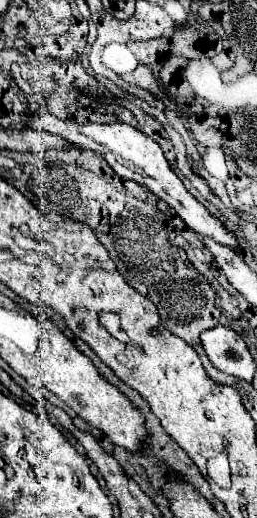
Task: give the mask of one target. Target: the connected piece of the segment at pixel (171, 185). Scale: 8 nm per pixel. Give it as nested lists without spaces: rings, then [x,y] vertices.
[[[39,112],[31,118],[31,126],[35,130],[45,130],[45,132],[51,132],[51,134],[57,134],[57,136],[63,136],[65,140],[77,144],[77,146],[83,146],[83,148],[89,148],[89,150],[95,150],[97,154],[101,154],[107,164],[121,176],[121,178],[127,178],[127,180],[133,180],[137,184],[143,184],[147,186],[155,196],[159,196],[163,202],[167,202],[181,218],[183,222],[193,230],[197,232],[199,236],[207,236],[223,246],[231,246],[235,248],[235,252],[239,252],[239,242],[237,238],[225,228],[225,224],[221,224],[201,202],[197,202],[189,192],[187,188],[183,186],[183,182],[175,176],[175,172],[171,170],[169,162],[165,160],[161,148],[149,138],[145,136],[143,132],[139,132],[137,128],[129,126],[129,124],[75,124],[71,120],[59,120],[47,112]]]

